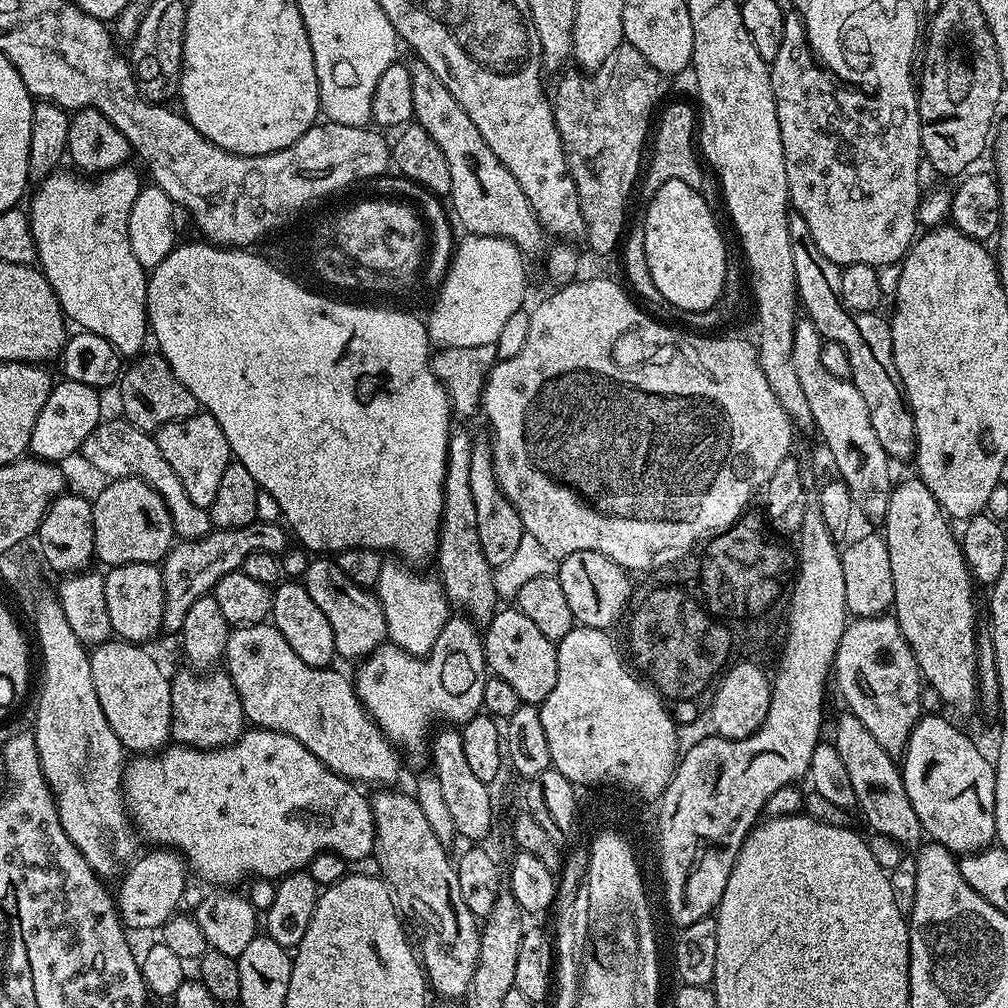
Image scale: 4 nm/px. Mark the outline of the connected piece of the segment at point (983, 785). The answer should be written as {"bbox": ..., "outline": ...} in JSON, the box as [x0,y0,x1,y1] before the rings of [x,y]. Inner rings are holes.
{"bbox":[902,715,996,854],"outline":[[[921,715],[908,736],[902,771],[906,794],[910,794],[910,806],[914,806],[914,814],[918,814],[923,835],[929,841],[946,846],[953,854],[967,854],[987,848],[996,840],[996,770],[993,761],[989,757],[987,760],[976,749],[975,742],[966,733],[959,732],[946,717]]]}

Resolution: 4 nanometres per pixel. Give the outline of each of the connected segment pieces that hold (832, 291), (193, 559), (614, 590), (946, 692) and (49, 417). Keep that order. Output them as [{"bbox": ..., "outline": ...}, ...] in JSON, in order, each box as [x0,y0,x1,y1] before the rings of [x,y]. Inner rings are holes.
[{"bbox":[788,210,916,461],"outline":[[[794,210],[788,213],[788,229],[790,230],[790,246],[794,254],[794,274],[796,275],[796,294],[799,303],[802,305],[802,312],[807,319],[812,321],[825,340],[833,340],[838,342],[846,350],[846,354],[850,358],[850,377],[852,385],[858,390],[858,394],[862,394],[862,399],[866,401],[866,410],[870,410],[870,426],[874,426],[874,435],[878,438],[878,443],[882,445],[882,450],[886,450],[886,454],[893,460],[911,461],[916,455],[916,427],[914,426],[914,418],[912,417],[912,407],[908,404],[908,397],[904,395],[904,383],[898,374],[898,370],[894,366],[894,346],[892,345],[892,329],[889,321],[880,317],[876,312],[850,312],[843,304],[840,303],[840,273],[841,265],[830,262],[830,258],[826,258],[826,254],[822,254],[822,250],[818,250],[818,246],[814,246],[814,238],[810,234],[810,226],[806,226],[806,222]]]},{"bbox":[160,520,290,634],"outline":[[[261,520],[241,528],[216,528],[197,540],[180,540],[173,543],[160,568],[164,583],[163,631],[179,634],[182,622],[186,622],[186,610],[190,610],[190,606],[194,606],[198,598],[209,595],[223,576],[239,572],[242,562],[246,562],[250,554],[265,552],[279,557],[289,544],[290,536],[283,523],[271,524]]]},{"bbox":[558,550,632,629],"outline":[[[578,550],[565,556],[559,561],[558,575],[573,621],[585,628],[611,629],[611,624],[623,614],[624,607],[632,596],[629,573],[610,558],[590,550]]]},{"bbox":[882,478,978,712],"outline":[[[918,478],[912,480],[904,480],[893,483],[892,491],[888,493],[888,509],[882,521],[882,535],[886,546],[890,550],[890,574],[894,574],[894,602],[891,611],[894,613],[898,626],[902,630],[902,634],[906,638],[906,642],[910,646],[910,650],[914,654],[914,658],[920,667],[921,677],[949,704],[952,708],[957,708],[960,712],[968,712],[978,704],[978,689],[976,687],[976,637],[978,629],[976,629],[976,596],[972,593],[974,589],[974,581],[971,572],[968,571],[968,563],[964,557],[964,551],[960,549],[960,542],[957,533],[952,533],[949,517],[946,515],[944,507],[938,502],[938,498],[934,498],[934,494],[930,494],[930,490]]]},{"bbox":[28,378,102,462],"outline":[[[63,378],[52,385],[49,397],[34,422],[33,433],[30,434],[28,447],[31,455],[37,460],[64,462],[67,456],[76,456],[82,442],[90,430],[94,430],[102,419],[100,413],[100,396],[97,389],[86,386],[86,382],[74,382]]]}]

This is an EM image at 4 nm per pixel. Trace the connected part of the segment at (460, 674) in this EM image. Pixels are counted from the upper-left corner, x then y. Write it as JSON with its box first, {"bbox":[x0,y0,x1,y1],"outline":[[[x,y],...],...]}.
{"bbox":[354,614,490,756],"outline":[[[464,614],[449,615],[446,626],[442,626],[442,634],[438,634],[438,642],[434,642],[432,651],[427,656],[412,656],[397,644],[385,642],[369,656],[363,657],[358,667],[360,669],[354,675],[354,683],[364,708],[397,749],[405,753],[408,751],[412,756],[420,756],[423,752],[425,755],[429,751],[430,737],[434,732],[432,723],[435,720],[449,720],[449,725],[462,726],[470,718],[481,715],[484,706],[482,694],[490,675],[481,633],[477,625]]]}

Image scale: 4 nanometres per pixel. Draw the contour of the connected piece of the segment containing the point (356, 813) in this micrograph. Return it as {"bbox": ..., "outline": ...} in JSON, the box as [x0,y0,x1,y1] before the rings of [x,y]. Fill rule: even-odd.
{"bbox":[124,727,376,886],"outline":[[[249,727],[241,732],[232,744],[224,748],[186,748],[183,744],[173,743],[165,746],[155,754],[136,754],[124,765],[124,783],[126,785],[126,803],[130,809],[130,819],[135,831],[152,843],[152,846],[163,846],[169,850],[178,850],[184,857],[187,867],[196,872],[204,880],[209,880],[212,886],[236,886],[243,876],[261,876],[264,880],[279,881],[281,876],[291,872],[307,869],[310,861],[320,852],[336,852],[346,861],[364,860],[373,855],[376,846],[376,827],[372,802],[367,795],[359,792],[353,781],[345,780],[343,776],[334,774],[298,738],[290,738],[290,734],[282,734],[265,728]]]}

